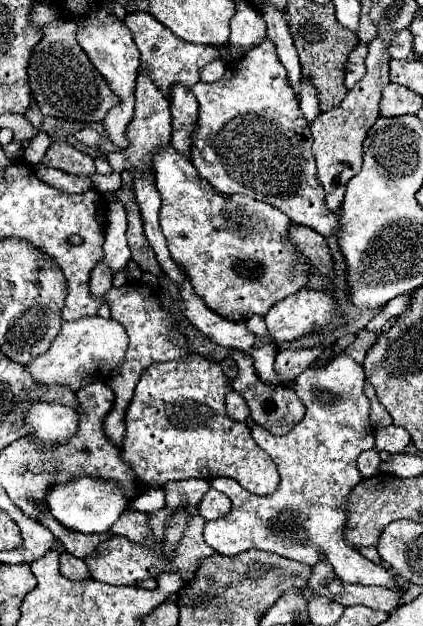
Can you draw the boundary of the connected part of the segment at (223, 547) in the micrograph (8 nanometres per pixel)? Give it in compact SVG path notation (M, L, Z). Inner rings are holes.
M337 356L325 368L307 370L283 386L291 388L305 404L303 420L287 436L273 436L258 424L251 428L253 440L267 454L271 454L277 464L281 484L273 494L261 498L241 488L233 478L213 478L211 488L223 492L231 500L231 512L205 524L205 542L215 552L225 556L235 556L249 548L257 548L309 566L327 560L345 584L397 590L397 576L361 556L343 538L347 522L347 496L355 484L361 482L357 458L363 450L373 448L375 438L375 428L371 422L367 426L371 406L363 392L365 376L361 364L347 360L347 356ZM319 394L331 394L335 400L323 402L319 400Z

